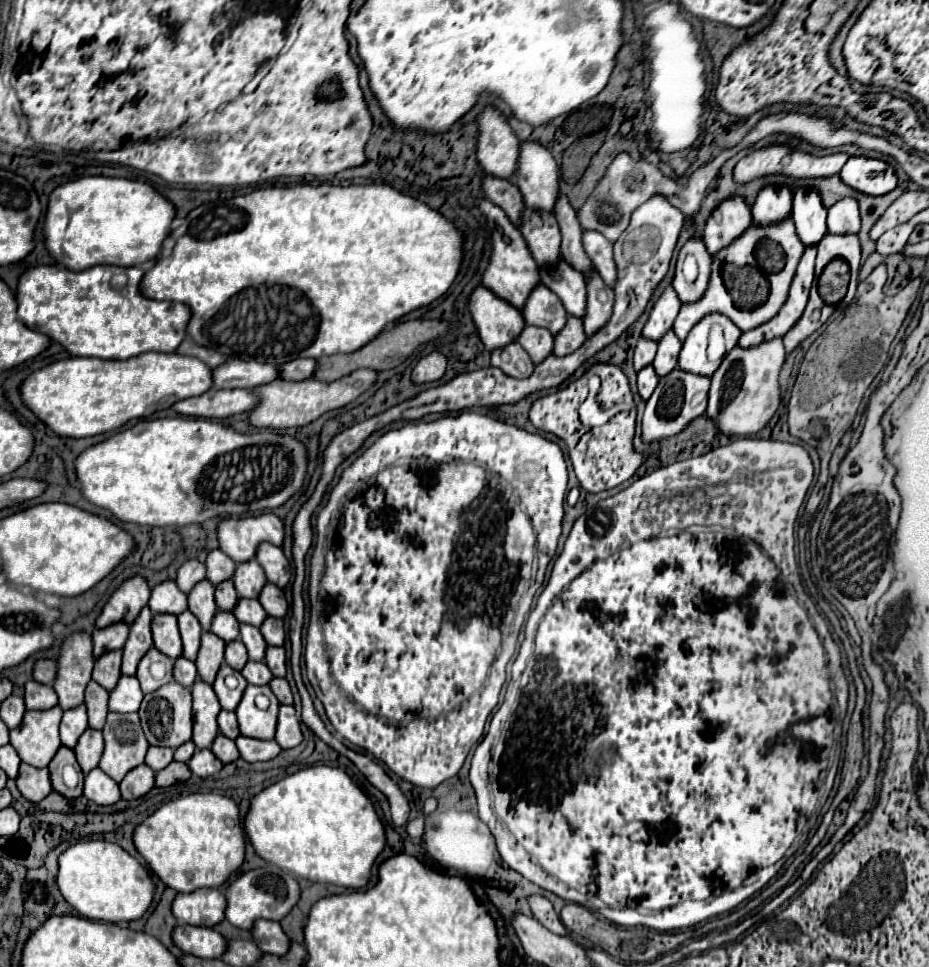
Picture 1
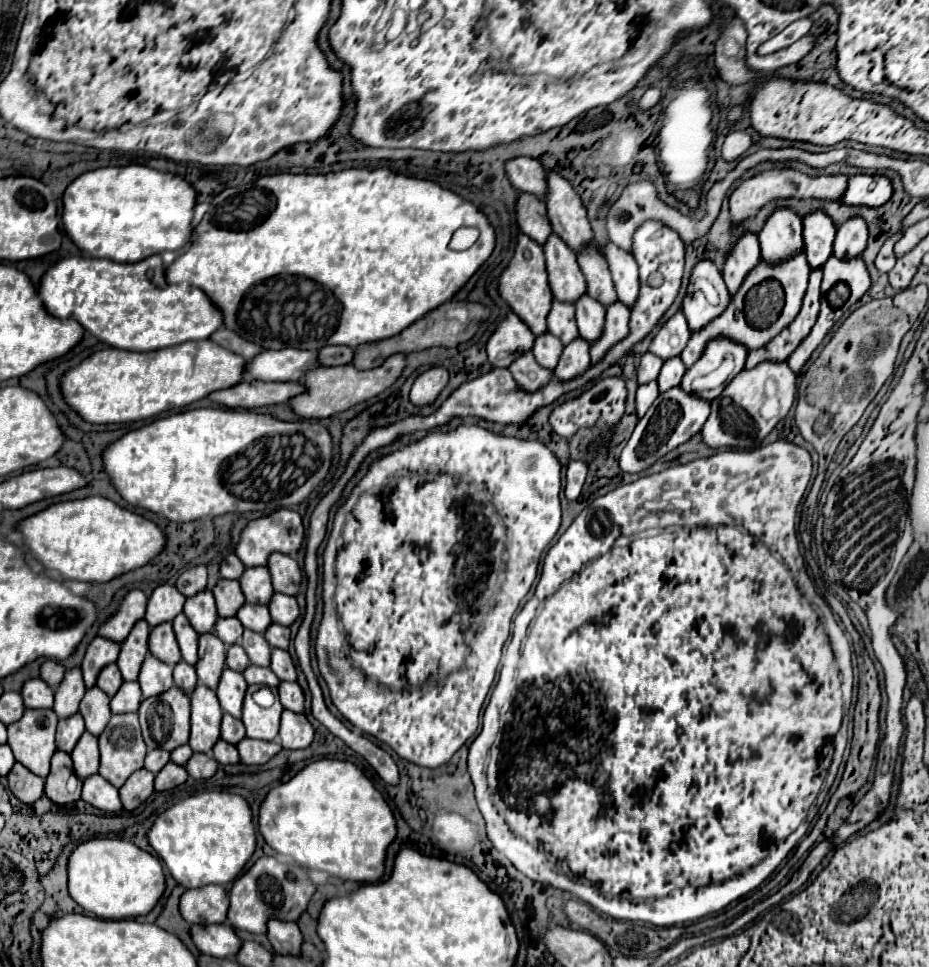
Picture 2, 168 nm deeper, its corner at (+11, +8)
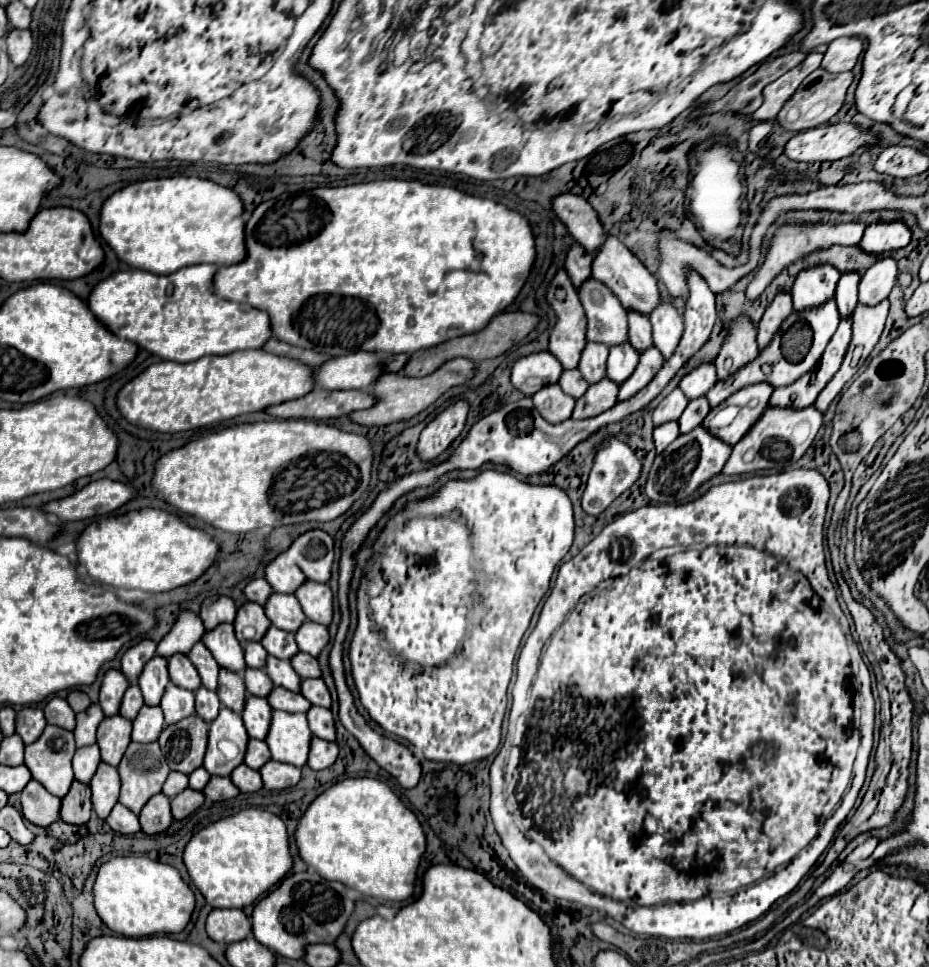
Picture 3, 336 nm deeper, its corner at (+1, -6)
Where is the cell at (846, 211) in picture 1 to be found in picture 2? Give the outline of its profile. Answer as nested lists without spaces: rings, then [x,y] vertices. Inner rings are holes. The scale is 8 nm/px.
[[[848,219],[846,223],[838,225],[838,239],[834,241],[838,259],[848,257],[862,257],[866,245],[868,245],[868,225],[864,219]]]

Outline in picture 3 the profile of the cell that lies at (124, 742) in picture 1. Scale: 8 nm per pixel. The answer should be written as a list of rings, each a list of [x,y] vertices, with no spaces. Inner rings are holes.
[[[130,741],[118,773],[122,781],[120,803],[138,815],[144,803],[162,791],[170,769],[158,743]]]

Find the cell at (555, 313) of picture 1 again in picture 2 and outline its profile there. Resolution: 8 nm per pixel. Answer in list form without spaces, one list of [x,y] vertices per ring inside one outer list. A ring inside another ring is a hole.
[[[554,301],[554,309],[550,311],[550,317],[548,317],[548,329],[564,345],[568,345],[574,339],[578,339],[578,327],[576,327],[574,307],[562,305],[560,301]]]

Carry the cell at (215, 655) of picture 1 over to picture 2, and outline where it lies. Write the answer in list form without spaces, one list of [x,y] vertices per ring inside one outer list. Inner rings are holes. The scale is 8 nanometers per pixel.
[[[204,633],[200,635],[198,655],[200,655],[198,665],[196,665],[198,681],[210,689],[216,689],[220,675],[226,667],[226,645],[222,645],[222,641],[218,641],[216,635]]]

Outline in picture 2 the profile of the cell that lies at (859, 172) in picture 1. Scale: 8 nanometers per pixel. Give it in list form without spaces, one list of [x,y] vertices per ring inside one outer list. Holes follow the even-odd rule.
[[[856,175],[848,179],[848,191],[844,205],[850,207],[882,207],[892,197],[892,183],[886,177],[878,175]]]

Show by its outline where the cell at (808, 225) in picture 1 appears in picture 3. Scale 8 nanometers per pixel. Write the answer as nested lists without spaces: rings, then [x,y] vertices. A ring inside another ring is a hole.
[[[844,271],[840,275],[840,283],[836,283],[836,305],[842,317],[852,315],[852,309],[858,301],[858,281],[860,275],[856,271]]]

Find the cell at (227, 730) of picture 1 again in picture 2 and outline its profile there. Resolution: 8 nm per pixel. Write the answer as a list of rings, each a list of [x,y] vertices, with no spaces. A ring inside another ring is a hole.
[[[224,715],[222,719],[222,739],[230,745],[238,745],[242,739],[246,737],[246,729],[244,729],[244,723],[236,717],[230,717],[230,715]]]

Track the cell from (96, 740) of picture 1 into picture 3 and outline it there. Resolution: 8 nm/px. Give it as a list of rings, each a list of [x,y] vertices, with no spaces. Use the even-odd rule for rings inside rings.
[[[100,763],[96,775],[92,777],[90,789],[92,789],[92,805],[96,815],[106,819],[114,803],[118,801],[118,793],[120,793],[120,777],[116,767]]]

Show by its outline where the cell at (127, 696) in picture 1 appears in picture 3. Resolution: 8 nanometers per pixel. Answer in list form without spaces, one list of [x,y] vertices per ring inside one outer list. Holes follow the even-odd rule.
[[[144,705],[140,709],[140,715],[136,715],[136,719],[132,721],[132,739],[138,743],[150,743],[158,739],[162,729],[164,729],[164,717],[160,707]]]

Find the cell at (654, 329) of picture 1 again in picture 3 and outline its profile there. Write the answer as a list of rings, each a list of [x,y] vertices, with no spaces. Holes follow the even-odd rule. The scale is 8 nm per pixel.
[[[700,363],[694,369],[690,369],[686,375],[680,377],[678,387],[684,391],[684,395],[688,399],[694,399],[694,397],[706,395],[706,391],[712,387],[712,383],[716,383],[714,365],[712,363]]]

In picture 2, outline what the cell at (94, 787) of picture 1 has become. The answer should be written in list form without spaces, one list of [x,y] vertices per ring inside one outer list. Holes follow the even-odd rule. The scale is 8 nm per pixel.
[[[94,775],[88,777],[84,781],[84,789],[82,789],[82,799],[90,805],[94,805],[100,811],[108,811],[108,813],[118,813],[122,809],[120,797],[118,797],[118,789],[114,785],[110,785],[104,777]]]

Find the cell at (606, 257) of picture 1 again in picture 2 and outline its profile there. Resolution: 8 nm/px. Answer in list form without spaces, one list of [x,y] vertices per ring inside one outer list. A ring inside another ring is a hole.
[[[614,243],[606,245],[606,259],[614,277],[618,299],[626,307],[632,307],[634,301],[638,301],[640,293],[640,271],[636,259]]]

